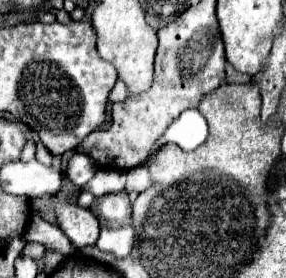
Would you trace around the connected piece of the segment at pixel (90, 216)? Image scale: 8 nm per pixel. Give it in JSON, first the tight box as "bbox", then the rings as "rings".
{"bbox":[55,204,99,248],"rings":[[[55,204],[55,216],[59,228],[65,232],[65,236],[71,240],[75,248],[93,246],[97,242],[99,220],[91,210],[85,210],[81,206]]]}

